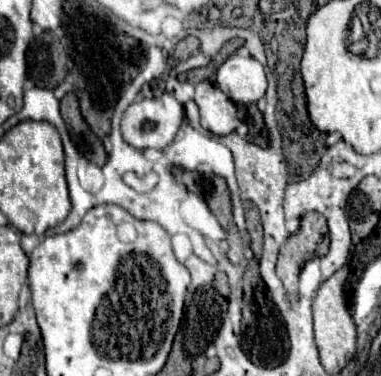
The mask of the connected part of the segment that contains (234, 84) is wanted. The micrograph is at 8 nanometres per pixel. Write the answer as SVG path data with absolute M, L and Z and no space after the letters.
M229 56L217 70L217 86L235 104L255 104L265 96L267 78L263 66L251 56Z

